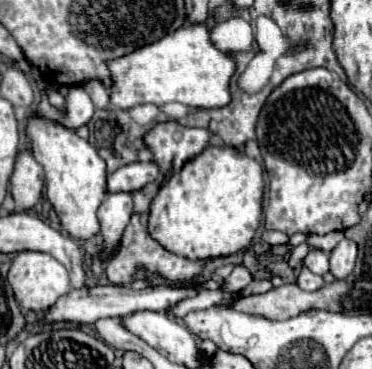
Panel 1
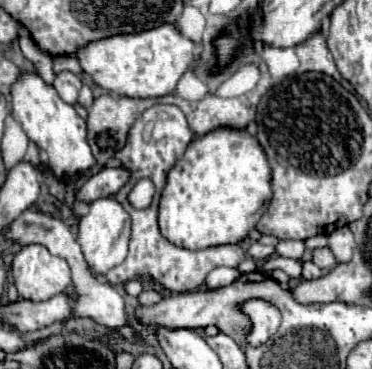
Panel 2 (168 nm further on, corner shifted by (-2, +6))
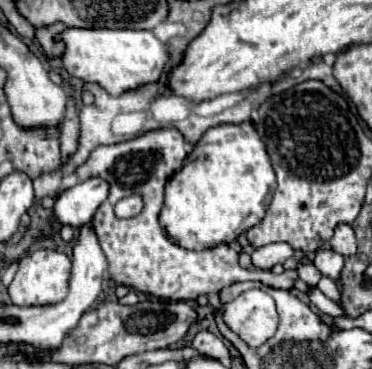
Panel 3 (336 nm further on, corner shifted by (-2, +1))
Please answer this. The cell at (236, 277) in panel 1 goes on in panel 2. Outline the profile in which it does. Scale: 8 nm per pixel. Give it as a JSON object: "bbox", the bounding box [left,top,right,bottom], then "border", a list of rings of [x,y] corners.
{"bbox":[206,269,240,291],"border":[[[212,269],[208,275],[206,275],[206,287],[208,289],[212,289],[212,291],[216,291],[216,289],[220,289],[220,287],[226,287],[226,285],[230,285],[230,283],[234,283],[236,279],[240,277],[240,271],[238,269]]]}

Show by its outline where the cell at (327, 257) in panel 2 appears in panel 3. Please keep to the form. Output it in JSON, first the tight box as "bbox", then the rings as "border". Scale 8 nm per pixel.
{"bbox":[312,246,344,280],"border":[[[326,246],[326,248],[320,248],[314,254],[312,264],[322,272],[322,276],[328,276],[328,278],[336,280],[340,270],[342,270],[342,266],[344,266],[344,258]]]}

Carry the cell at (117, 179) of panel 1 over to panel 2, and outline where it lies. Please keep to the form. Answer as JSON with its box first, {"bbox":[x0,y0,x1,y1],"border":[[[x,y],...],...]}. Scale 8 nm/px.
{"bbox":[76,167,128,203],"border":[[[104,167],[102,171],[98,171],[96,175],[92,175],[90,179],[86,179],[80,189],[76,191],[76,201],[82,203],[92,203],[96,199],[102,197],[110,197],[114,195],[124,183],[128,181],[128,173],[120,167]]]}

